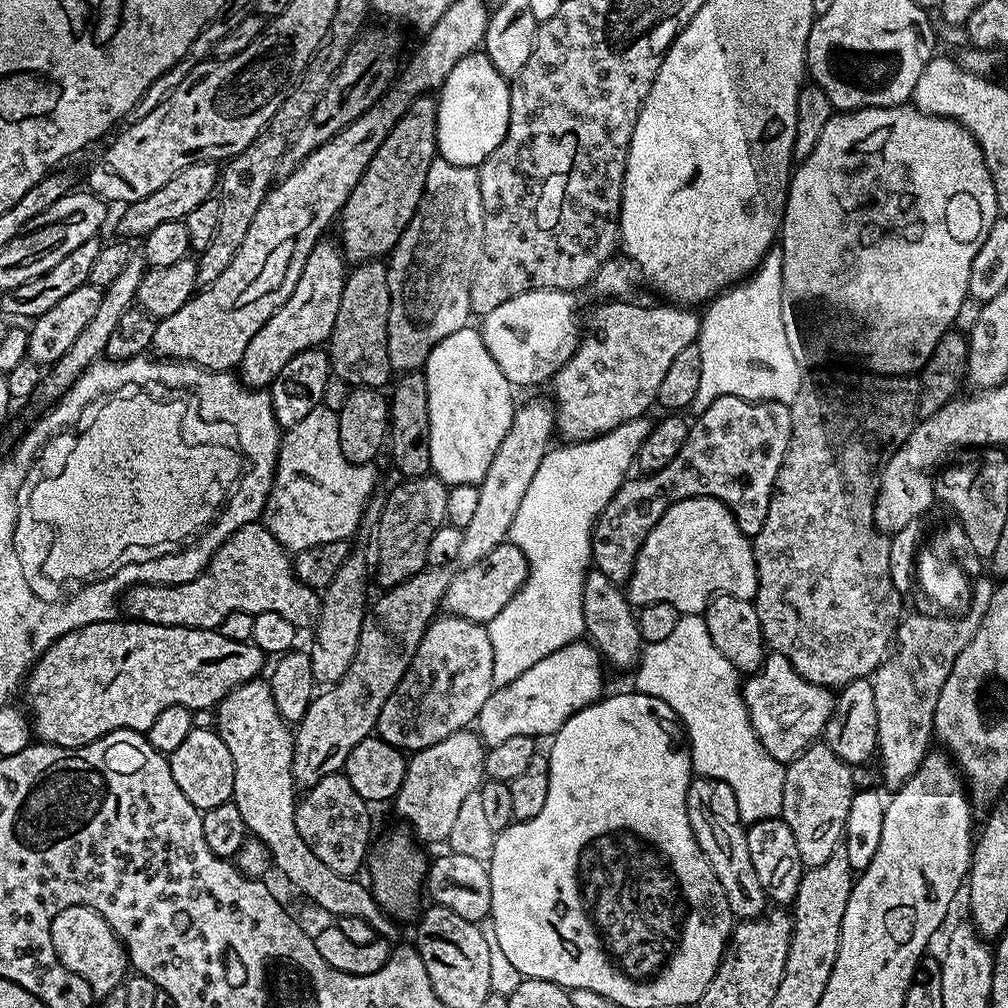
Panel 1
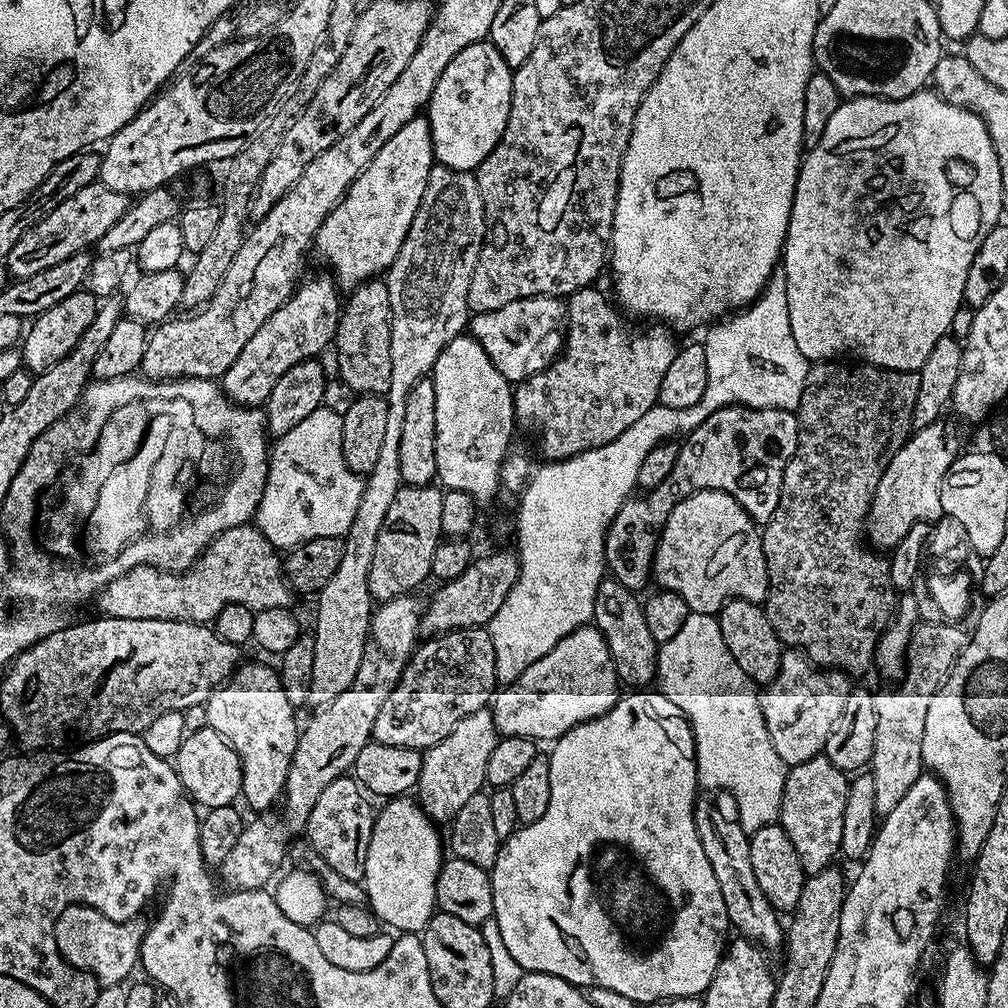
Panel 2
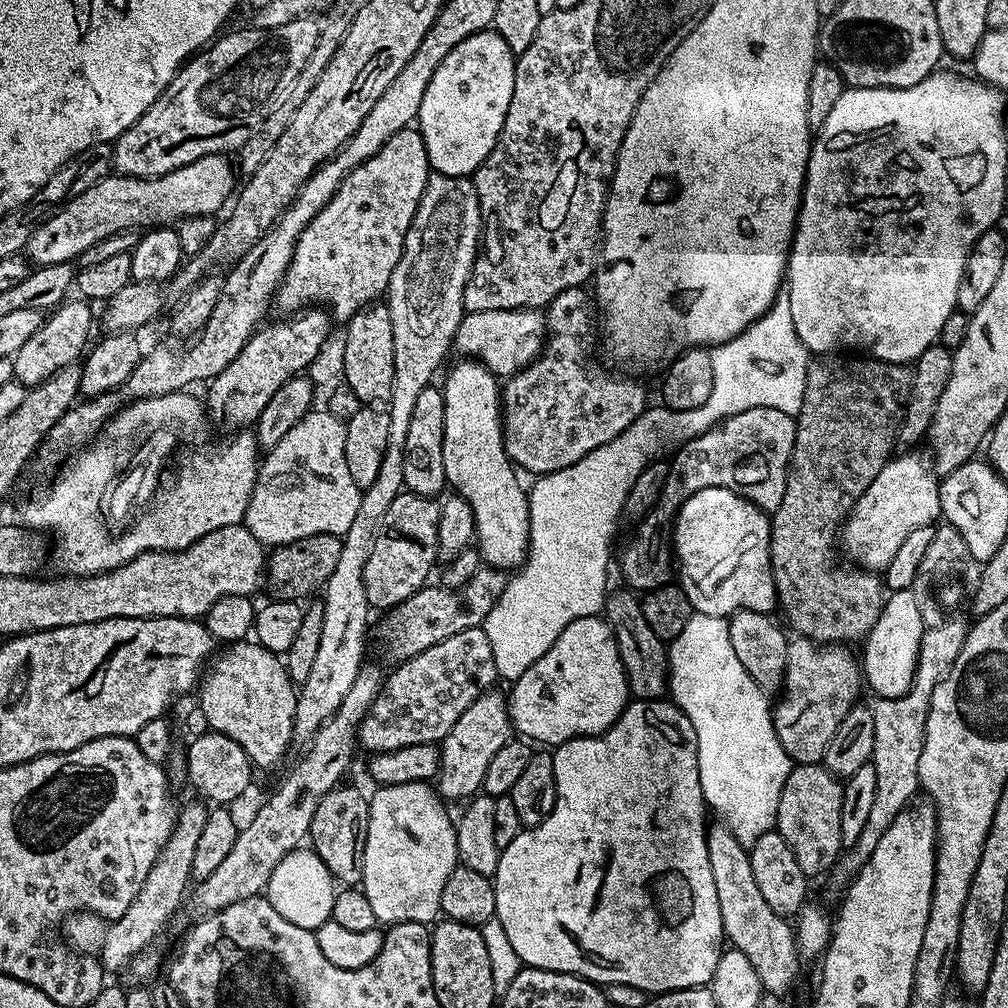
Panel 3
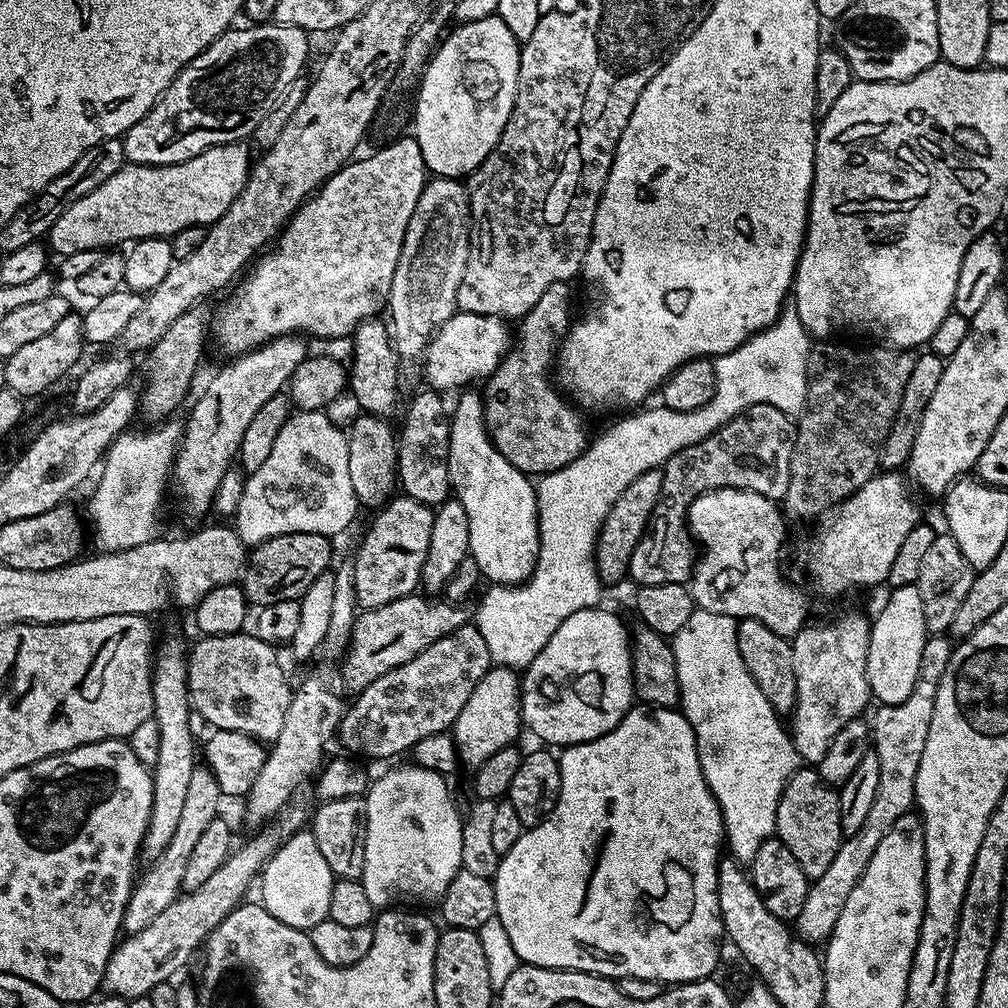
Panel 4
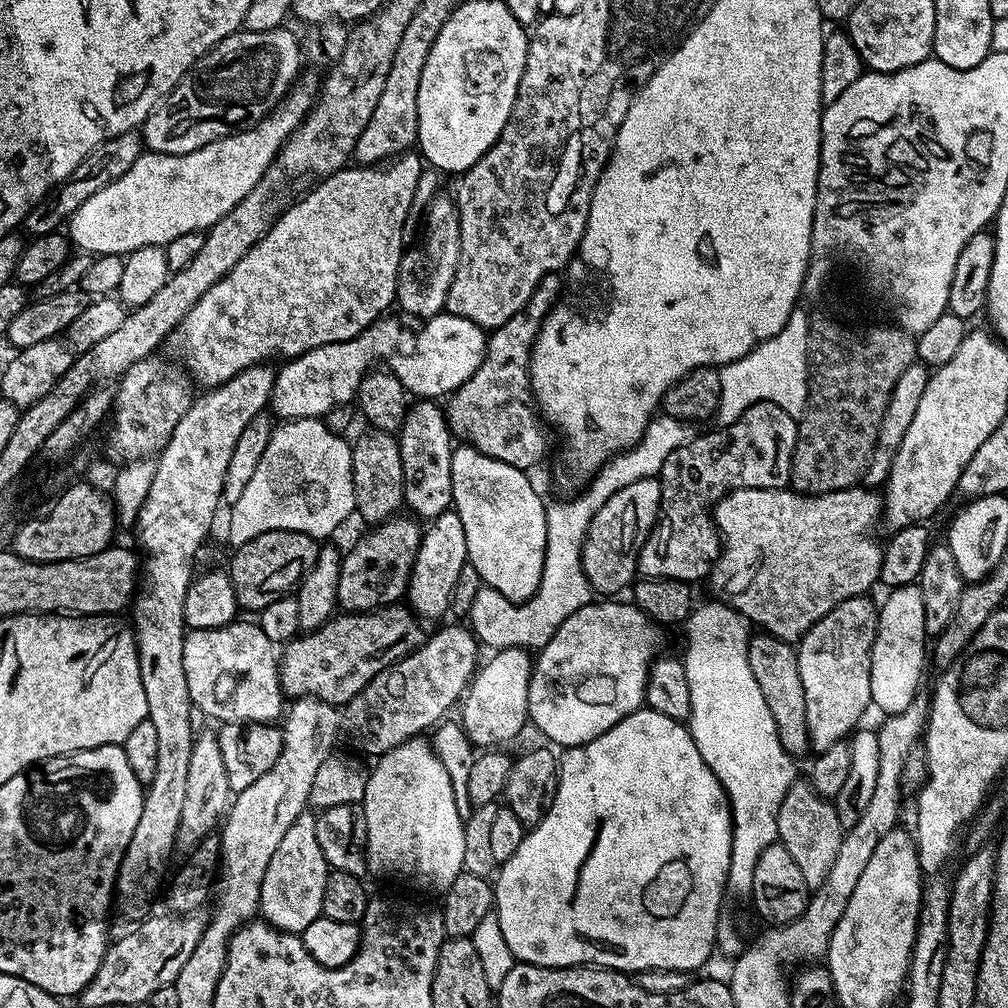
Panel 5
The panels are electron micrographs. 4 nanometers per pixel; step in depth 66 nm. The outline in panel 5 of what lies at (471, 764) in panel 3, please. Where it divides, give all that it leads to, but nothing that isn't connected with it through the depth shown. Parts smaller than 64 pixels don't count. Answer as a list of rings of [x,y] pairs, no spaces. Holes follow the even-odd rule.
[[[501,648],[491,655],[488,661],[485,659],[477,667],[458,708],[458,720],[464,726],[464,733],[480,750],[504,746],[507,740],[514,739],[523,730],[524,724],[529,723],[528,699],[533,657],[523,648]]]

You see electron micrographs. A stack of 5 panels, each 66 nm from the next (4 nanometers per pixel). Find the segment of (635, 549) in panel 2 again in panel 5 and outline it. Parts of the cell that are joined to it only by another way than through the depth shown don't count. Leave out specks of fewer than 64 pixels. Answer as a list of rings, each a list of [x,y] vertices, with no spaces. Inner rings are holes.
[[[763,400],[757,404],[752,404],[742,413],[733,424],[725,424],[717,427],[717,432],[708,432],[705,436],[697,435],[688,444],[674,450],[670,457],[666,458],[663,464],[663,470],[660,475],[660,516],[657,517],[657,523],[652,528],[651,534],[648,536],[647,542],[643,544],[642,550],[639,552],[639,562],[637,564],[637,573],[643,579],[649,580],[676,580],[687,584],[694,584],[694,581],[704,579],[711,573],[716,560],[720,557],[722,547],[722,537],[715,527],[715,521],[712,519],[711,508],[723,496],[732,492],[734,489],[778,489],[783,488],[789,483],[792,474],[792,455],[794,454],[794,446],[796,445],[796,425],[797,417],[786,414],[786,410],[782,410],[782,406],[771,404]]]

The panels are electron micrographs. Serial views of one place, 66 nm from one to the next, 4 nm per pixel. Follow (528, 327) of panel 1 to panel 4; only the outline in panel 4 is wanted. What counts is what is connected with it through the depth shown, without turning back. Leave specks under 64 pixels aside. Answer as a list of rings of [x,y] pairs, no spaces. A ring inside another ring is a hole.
[[[457,310],[439,332],[432,337],[422,357],[427,387],[441,394],[447,394],[451,388],[463,389],[472,386],[475,380],[483,381],[502,362],[504,353],[510,347],[510,328],[497,316],[483,316]]]

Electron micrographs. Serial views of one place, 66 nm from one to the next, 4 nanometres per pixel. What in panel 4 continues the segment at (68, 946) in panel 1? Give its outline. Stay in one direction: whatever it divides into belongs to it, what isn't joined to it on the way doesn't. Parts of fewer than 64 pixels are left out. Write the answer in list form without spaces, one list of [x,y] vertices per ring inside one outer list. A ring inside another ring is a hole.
[[[206,766],[196,767],[194,775],[190,778],[182,815],[170,843],[166,845],[166,850],[162,850],[159,858],[147,865],[148,869],[145,872],[143,869],[142,875],[135,881],[131,896],[127,897],[122,921],[125,933],[131,934],[150,926],[150,922],[154,922],[154,918],[158,918],[158,914],[162,914],[162,910],[166,910],[166,906],[170,906],[176,901],[176,897],[181,895],[182,873],[186,871],[186,862],[190,859],[190,853],[194,850],[200,835],[206,831],[208,823],[217,820],[219,812],[216,811],[219,810],[220,803],[220,787],[214,774]]]

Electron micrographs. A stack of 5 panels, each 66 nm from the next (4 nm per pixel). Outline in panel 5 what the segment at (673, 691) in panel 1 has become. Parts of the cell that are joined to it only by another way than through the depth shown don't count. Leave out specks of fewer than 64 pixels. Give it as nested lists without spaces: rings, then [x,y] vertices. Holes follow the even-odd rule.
[[[697,603],[686,621],[688,641],[685,642],[682,653],[686,683],[690,686],[690,714],[686,727],[692,733],[694,746],[698,746],[698,754],[702,754],[706,766],[710,766],[718,782],[722,782],[728,795],[728,805],[732,807],[732,845],[727,891],[731,895],[733,892],[736,896],[748,898],[751,897],[754,886],[754,866],[758,866],[762,850],[777,843],[778,810],[782,806],[782,798],[786,798],[786,790],[790,790],[790,786],[798,779],[797,761],[786,754],[786,750],[782,750],[770,706],[766,706],[766,698],[762,698],[762,690],[758,687],[758,678],[754,678],[750,671],[750,622],[728,604],[711,603]]]

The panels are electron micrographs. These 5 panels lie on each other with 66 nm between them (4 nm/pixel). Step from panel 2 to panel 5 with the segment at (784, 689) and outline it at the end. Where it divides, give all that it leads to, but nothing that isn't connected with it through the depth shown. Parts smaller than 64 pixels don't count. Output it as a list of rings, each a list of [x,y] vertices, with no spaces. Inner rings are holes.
[[[867,595],[846,598],[846,602],[834,606],[830,614],[810,626],[810,630],[798,641],[798,674],[802,678],[802,690],[806,690],[806,726],[808,742],[813,753],[830,750],[830,746],[834,746],[834,742],[839,740],[848,740],[861,723],[859,720],[863,718],[864,711],[867,708],[869,710],[872,704],[871,648],[874,646],[878,608],[868,599]]]

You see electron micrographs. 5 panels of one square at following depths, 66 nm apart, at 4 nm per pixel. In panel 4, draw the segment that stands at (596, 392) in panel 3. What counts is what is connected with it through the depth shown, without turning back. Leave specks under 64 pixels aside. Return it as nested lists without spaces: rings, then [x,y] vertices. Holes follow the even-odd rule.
[[[554,282],[554,286],[550,286],[542,294],[542,298],[538,298],[538,302],[530,306],[527,314],[520,317],[518,321],[520,329],[517,332],[515,329],[514,343],[504,353],[500,365],[492,371],[491,376],[487,377],[483,385],[485,388],[482,388],[484,426],[488,430],[488,437],[494,442],[502,458],[510,462],[510,466],[514,466],[519,472],[532,478],[539,478],[549,472],[562,470],[570,462],[577,460],[590,443],[588,428],[584,425],[583,418],[580,417],[581,409],[566,399],[565,393],[554,383],[553,376],[558,349],[573,319],[572,287],[571,283]]]

